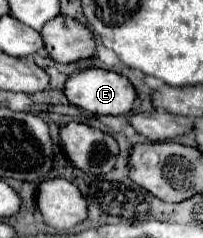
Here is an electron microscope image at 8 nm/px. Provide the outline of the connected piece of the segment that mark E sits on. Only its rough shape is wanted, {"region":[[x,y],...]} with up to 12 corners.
{"region":[[95,67],[71,73],[63,93],[93,115],[131,111],[133,85]]}

